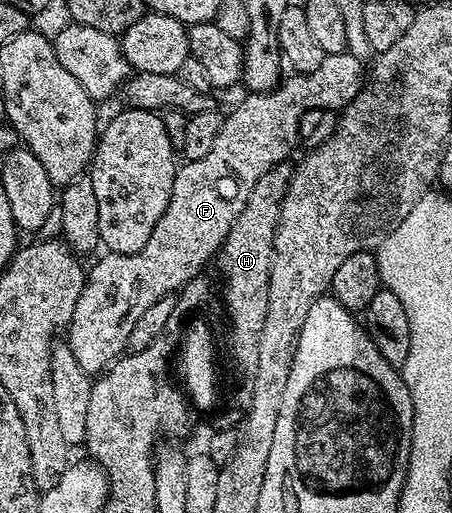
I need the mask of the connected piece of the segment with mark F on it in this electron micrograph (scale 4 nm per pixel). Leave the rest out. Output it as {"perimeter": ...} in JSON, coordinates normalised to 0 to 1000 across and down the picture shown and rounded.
{"perimeter":[[[765,99],[754,105],[737,105],[735,109],[717,107],[710,129],[701,129],[701,136],[637,146],[633,154],[595,179],[560,179],[540,185],[540,195],[533,197],[511,220],[500,220],[500,224],[493,226],[489,261],[480,261],[469,288],[462,290],[462,300],[454,300],[454,308],[416,312],[398,318],[394,326],[389,326],[387,345],[383,347],[383,378],[374,386],[374,402],[365,402],[365,417],[356,417],[347,441],[338,441],[338,456],[330,456],[330,472],[321,472],[321,480],[312,480],[308,491],[296,491],[283,499],[277,495],[259,495],[257,491],[237,491],[228,495],[228,501],[223,501],[204,522],[197,522],[197,528],[190,532],[184,563],[170,581],[170,596],[162,604],[162,620],[144,647],[144,653],[148,653],[144,655],[146,669],[157,673],[162,698],[170,698],[170,713],[179,713],[179,721],[195,729],[226,727],[248,704],[274,692],[285,663],[285,649],[294,643],[303,620],[312,620],[312,612],[321,612],[321,604],[330,604],[330,596],[338,596],[338,589],[347,589],[347,581],[365,581],[367,577],[394,571],[405,556],[418,552],[429,538],[442,536],[445,526],[449,526],[449,520],[458,515],[458,505],[462,505],[465,499],[469,505],[469,501],[482,493],[485,481],[493,478],[493,466],[507,456],[507,448],[515,441],[524,417],[533,417],[533,409],[542,409],[542,394],[551,386],[560,363],[569,363],[569,347],[577,347],[577,339],[604,331],[604,324],[628,318],[628,314],[637,310],[635,302],[650,292],[653,281],[659,283],[664,279],[662,240],[673,222],[695,211],[719,211],[726,214],[757,214],[765,211],[768,205],[781,199],[781,191],[790,191],[790,183],[803,175],[808,162],[808,133],[803,140],[803,131],[808,131],[808,119],[783,109],[779,101]]]}

